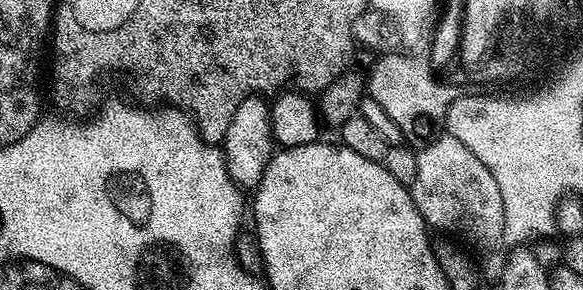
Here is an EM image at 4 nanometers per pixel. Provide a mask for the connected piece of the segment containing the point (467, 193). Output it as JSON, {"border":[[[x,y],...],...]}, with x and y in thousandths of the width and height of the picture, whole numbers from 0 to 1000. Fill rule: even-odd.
{"border":[[[750,466],[748,479],[715,521],[714,555],[717,583],[702,662],[732,779],[789,824],[798,845],[844,855],[859,838],[866,786],[859,655],[840,586],[786,476]]]}

